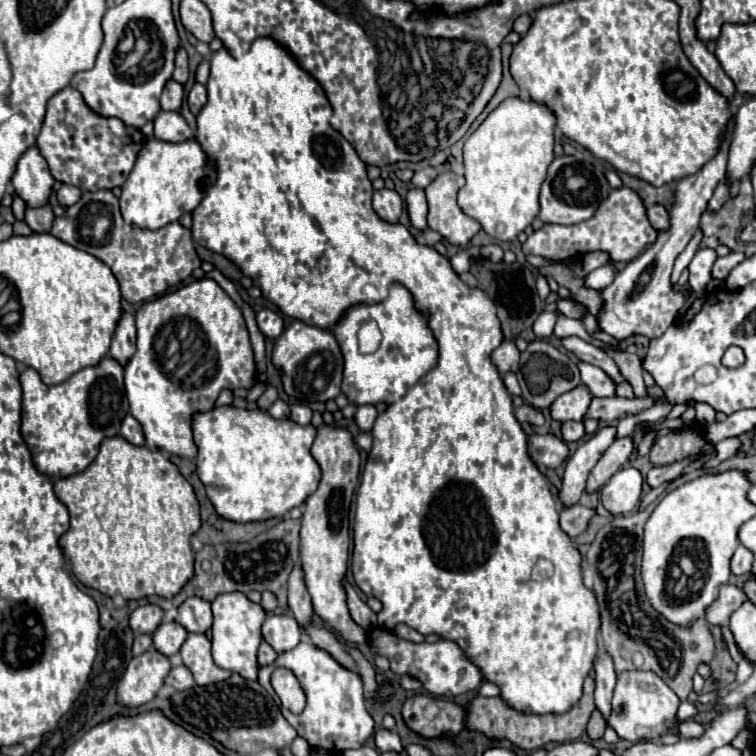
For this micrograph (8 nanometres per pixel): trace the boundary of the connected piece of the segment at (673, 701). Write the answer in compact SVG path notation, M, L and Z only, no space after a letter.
M622 671L618 675L618 683L612 697L612 713L608 717L608 725L620 735L620 739L628 743L652 741L662 737L672 723L676 721L676 709L680 705L678 695L652 671Z

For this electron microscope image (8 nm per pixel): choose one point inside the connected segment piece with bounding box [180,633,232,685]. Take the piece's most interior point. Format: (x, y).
(196, 655)

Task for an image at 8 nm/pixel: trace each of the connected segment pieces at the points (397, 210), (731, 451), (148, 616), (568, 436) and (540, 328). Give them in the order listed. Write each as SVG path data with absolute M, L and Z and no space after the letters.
M380 189L374 191L374 211L388 223L396 223L402 215L404 209L404 201L398 195L398 191L394 189Z
M731 437L721 441L716 445L716 457L712 457L703 467L706 469L712 469L719 465L723 460L726 460L738 452L741 445L740 440L737 437Z
M148 603L148 605L134 609L134 613L130 615L130 625L138 633L152 635L160 627L162 619L164 619L164 609L154 603Z
M564 421L562 423L562 437L564 441L580 441L586 435L584 423L582 421Z
M544 311L544 313L540 313L540 317L538 317L536 323L534 323L534 333L536 333L536 337L540 337L540 339L550 337L556 319L558 319L558 311Z

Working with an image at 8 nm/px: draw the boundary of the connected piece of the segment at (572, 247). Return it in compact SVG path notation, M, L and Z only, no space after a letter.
M628 187L612 189L608 197L600 203L594 217L576 225L542 225L536 229L526 243L522 245L524 255L540 255L550 263L562 263L578 259L578 255L588 255L592 251L604 251L612 261L628 263L636 259L646 247L650 247L658 237L658 231L652 229L642 199Z

